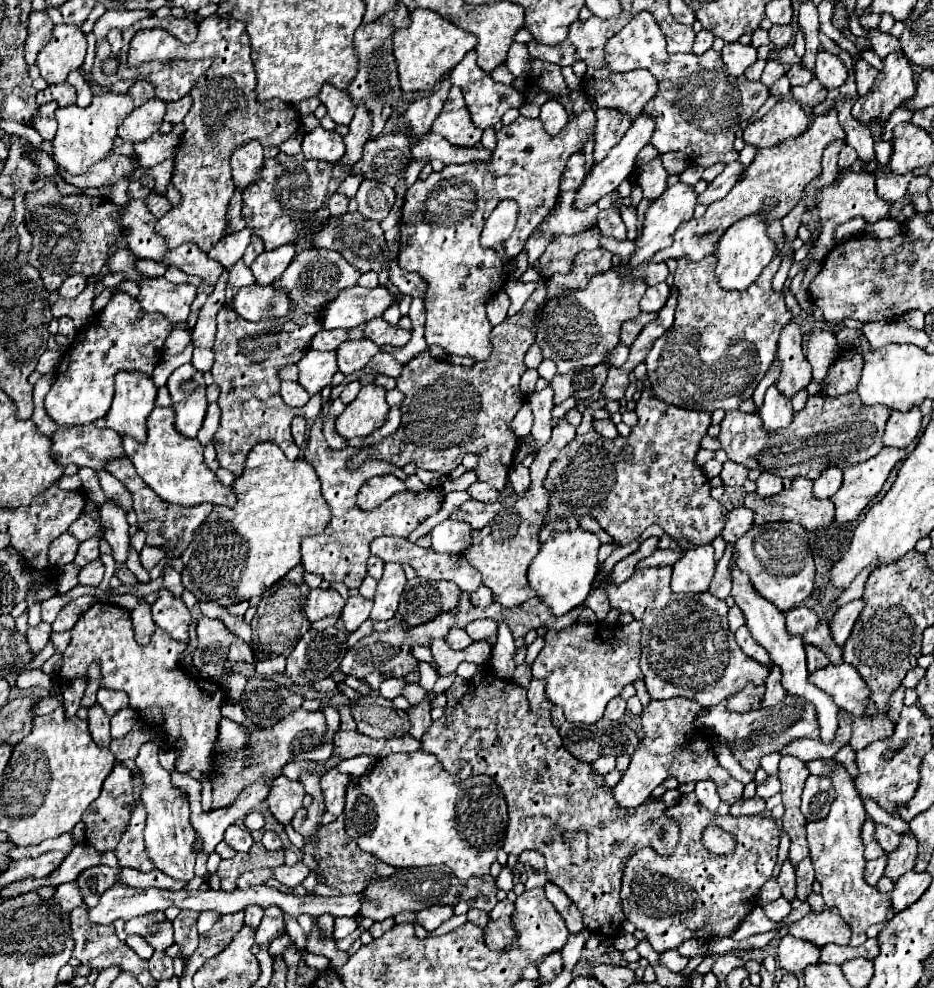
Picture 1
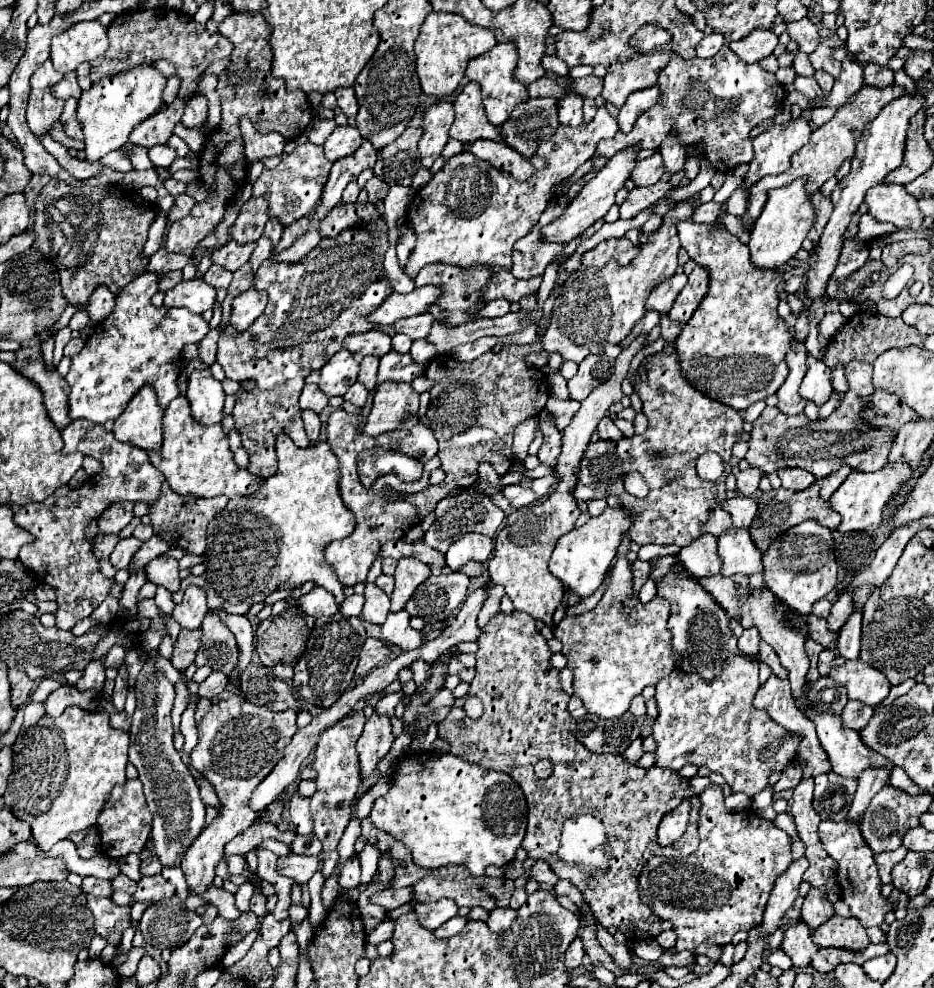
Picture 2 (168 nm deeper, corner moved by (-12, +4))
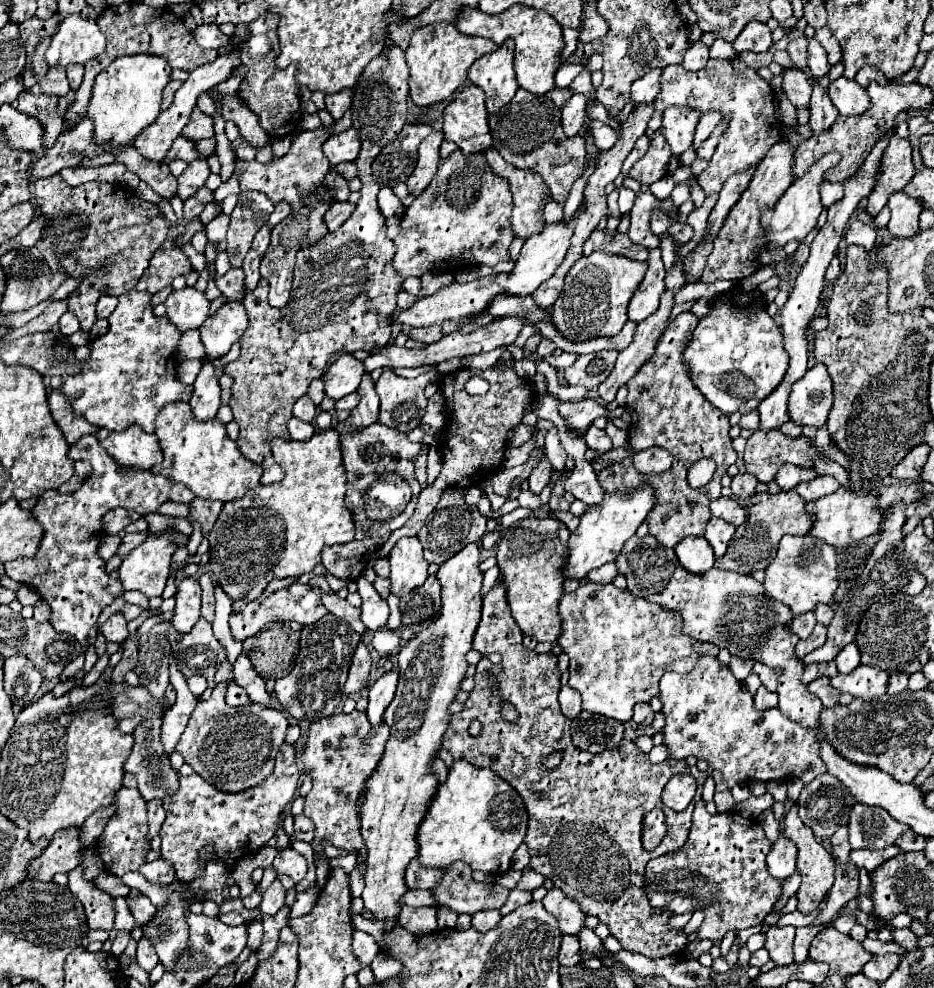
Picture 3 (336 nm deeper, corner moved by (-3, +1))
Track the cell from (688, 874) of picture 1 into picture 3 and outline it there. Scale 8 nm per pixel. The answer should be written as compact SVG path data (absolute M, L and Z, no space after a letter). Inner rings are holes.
M699 799L693 811L693 827L685 845L679 851L661 855L647 863L647 897L653 907L669 907L673 913L685 913L691 909L703 909L705 921L697 931L699 939L713 939L719 943L727 931L731 929L747 929L753 925L761 925L763 919L773 911L775 903L781 899L783 881L775 879L767 871L765 857L771 849L771 841L765 837L763 827L755 819L745 819L737 811L733 813L717 813L711 815L705 809L705 801Z

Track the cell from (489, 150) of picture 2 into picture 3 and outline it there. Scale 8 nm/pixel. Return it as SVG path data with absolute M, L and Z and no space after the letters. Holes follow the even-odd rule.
M495 149L485 151L485 157L491 169L497 175L505 177L511 185L515 205L511 215L511 227L515 231L515 237L529 239L531 235L541 233L541 229L545 227L543 201L545 197L549 197L549 187L545 185L545 181L541 181L541 175L509 165Z

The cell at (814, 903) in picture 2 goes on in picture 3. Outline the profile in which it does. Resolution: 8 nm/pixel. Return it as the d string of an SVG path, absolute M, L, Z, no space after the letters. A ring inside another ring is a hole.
M797 927L797 935L795 935L795 947L793 947L793 961L795 963L803 963L807 961L807 953L809 953L809 945L813 941L813 937L821 931L821 927Z

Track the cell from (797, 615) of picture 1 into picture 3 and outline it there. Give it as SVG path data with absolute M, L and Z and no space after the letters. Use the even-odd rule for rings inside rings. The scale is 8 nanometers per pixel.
M819 605L819 607L815 609L815 615L817 615L817 621L819 621L821 625L829 625L831 619L833 619L833 615L835 615L835 611L833 611L831 605Z

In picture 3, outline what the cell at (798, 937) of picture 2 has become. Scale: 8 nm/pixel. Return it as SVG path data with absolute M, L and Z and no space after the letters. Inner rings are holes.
M773 925L765 933L765 949L769 951L769 957L777 965L793 963L793 939L795 939L795 927Z

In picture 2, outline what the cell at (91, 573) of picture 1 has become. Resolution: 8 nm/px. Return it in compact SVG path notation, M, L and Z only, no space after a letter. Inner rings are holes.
M134 536L120 540L120 542L116 544L114 552L110 554L110 562L112 562L112 566L114 566L116 570L120 570L120 568L128 568L128 564L130 564L134 552L136 552L140 546L142 546L142 540L134 538Z

